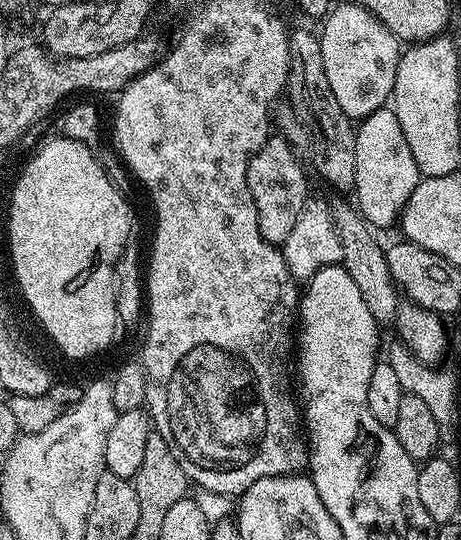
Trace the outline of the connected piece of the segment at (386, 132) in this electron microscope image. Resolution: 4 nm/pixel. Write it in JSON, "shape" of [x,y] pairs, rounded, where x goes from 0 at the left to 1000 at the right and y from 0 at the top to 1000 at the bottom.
{"shape":[[[855,200],[820,202],[809,206],[809,213],[777,226],[770,241],[770,285],[774,324],[766,363],[779,400],[816,426],[855,419],[874,400],[887,361],[896,361],[913,333],[905,302],[887,280],[887,265],[879,265],[879,243],[870,243],[870,228],[861,228]]]}

